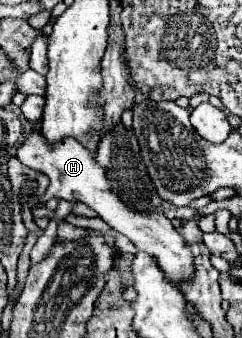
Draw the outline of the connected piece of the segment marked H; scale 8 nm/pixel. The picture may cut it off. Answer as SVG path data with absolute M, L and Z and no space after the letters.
M37 121L31 127L29 137L17 147L17 159L21 163L25 163L27 167L45 173L51 179L45 195L41 197L41 201L37 203L36 207L43 207L53 197L65 199L65 201L73 201L73 203L85 203L91 209L95 209L99 213L99 217L111 229L115 229L115 231L123 233L125 237L129 237L139 251L145 251L151 257L155 257L157 265L163 269L165 275L173 277L173 281L181 283L183 279L189 279L193 275L193 253L191 253L189 245L185 243L185 239L171 225L171 221L165 215L137 213L137 211L129 209L113 193L111 181L109 181L105 169L95 161L95 155L89 153L79 141L65 139L65 141L59 141L57 145L49 145L45 141L43 133L41 133L41 121Z

